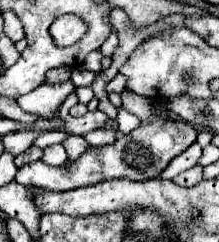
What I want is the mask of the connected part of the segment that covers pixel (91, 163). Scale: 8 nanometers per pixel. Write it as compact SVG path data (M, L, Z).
M130 90L122 92L122 106L136 114L142 124L126 134L120 136L114 144L102 146L102 148L88 148L80 158L68 160L64 166L48 166L42 160L30 162L22 166L16 174L18 184L24 186L38 186L38 188L52 188L52 190L72 190L78 186L90 186L98 184L102 180L112 180L112 178L132 178L132 180L148 180L156 178L172 158L182 154L188 146L196 142L198 128L184 122L184 120L166 120L166 118L156 118L154 116L154 106L150 104L148 98L142 98L138 94L132 94Z

